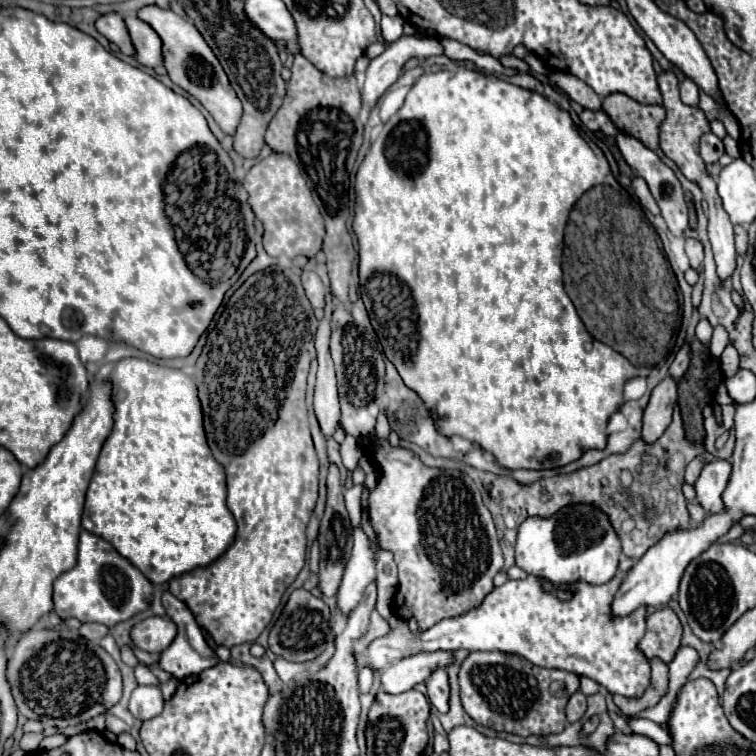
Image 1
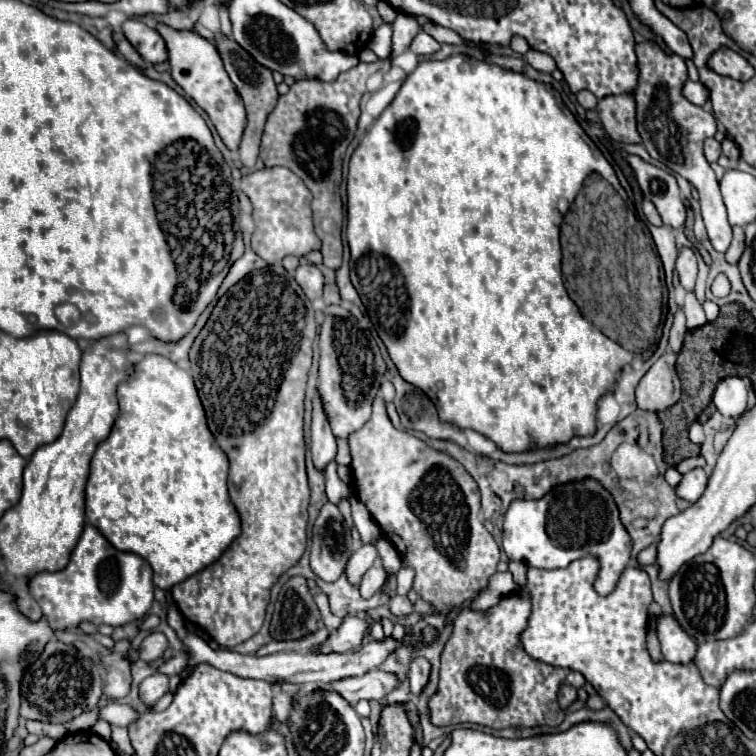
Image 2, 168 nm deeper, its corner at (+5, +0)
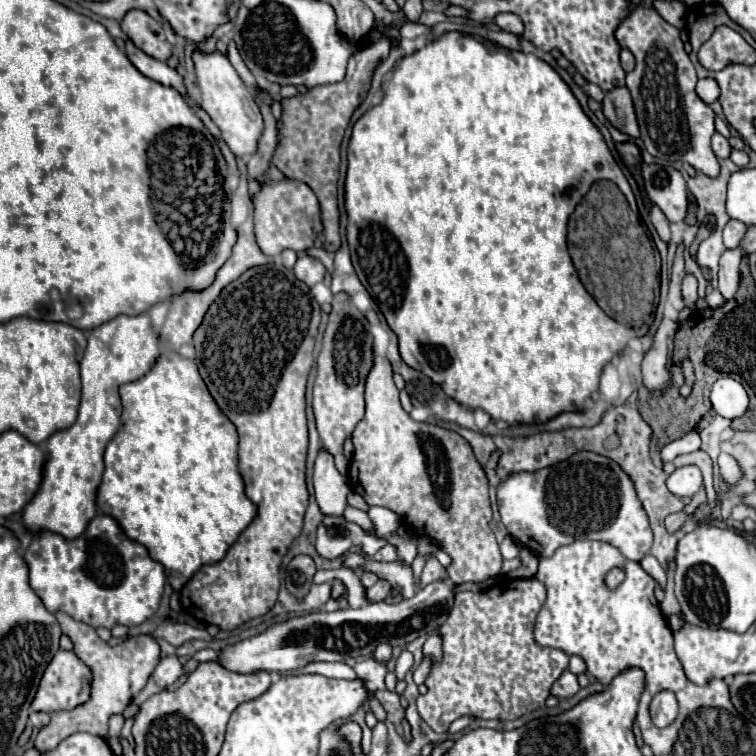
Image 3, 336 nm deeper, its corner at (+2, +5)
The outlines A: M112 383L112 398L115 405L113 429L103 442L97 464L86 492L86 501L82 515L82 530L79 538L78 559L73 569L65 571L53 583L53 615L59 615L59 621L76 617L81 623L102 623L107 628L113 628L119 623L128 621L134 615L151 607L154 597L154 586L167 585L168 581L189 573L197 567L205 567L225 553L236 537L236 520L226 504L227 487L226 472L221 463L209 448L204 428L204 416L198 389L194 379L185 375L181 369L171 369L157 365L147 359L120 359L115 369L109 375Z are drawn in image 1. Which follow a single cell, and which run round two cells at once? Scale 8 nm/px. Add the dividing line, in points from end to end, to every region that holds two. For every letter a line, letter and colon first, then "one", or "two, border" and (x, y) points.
A: two, border (83, 529), (104, 538), (154, 585)

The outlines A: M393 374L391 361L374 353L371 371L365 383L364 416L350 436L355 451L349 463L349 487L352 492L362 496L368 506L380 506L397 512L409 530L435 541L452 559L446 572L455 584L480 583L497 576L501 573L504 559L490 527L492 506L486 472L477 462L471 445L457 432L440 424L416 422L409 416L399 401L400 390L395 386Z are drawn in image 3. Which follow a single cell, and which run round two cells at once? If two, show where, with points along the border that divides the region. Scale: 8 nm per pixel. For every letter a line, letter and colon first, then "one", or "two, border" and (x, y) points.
A: one

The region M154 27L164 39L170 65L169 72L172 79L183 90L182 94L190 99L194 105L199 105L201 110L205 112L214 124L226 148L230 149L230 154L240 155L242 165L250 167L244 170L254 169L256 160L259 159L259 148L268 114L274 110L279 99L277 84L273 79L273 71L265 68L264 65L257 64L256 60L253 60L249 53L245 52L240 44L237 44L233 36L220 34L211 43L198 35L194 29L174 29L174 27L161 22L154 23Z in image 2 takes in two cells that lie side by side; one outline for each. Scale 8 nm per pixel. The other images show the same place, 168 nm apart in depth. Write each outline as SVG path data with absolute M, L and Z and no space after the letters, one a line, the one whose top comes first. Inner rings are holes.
M154 23L156 31L164 39L168 52L170 75L183 90L182 94L192 103L199 105L214 124L230 154L236 154L246 126L247 113L240 94L232 83L214 43L206 40L193 30L174 29L165 23Z
M220 34L213 43L220 54L224 70L235 85L236 92L242 98L247 113L246 126L235 155L240 155L240 161L244 167L250 167L244 170L252 170L255 168L256 160L259 159L259 148L268 114L274 110L279 99L277 84L273 79L273 71L265 68L264 65L257 64L256 60L253 60L240 44L237 44L233 36Z

